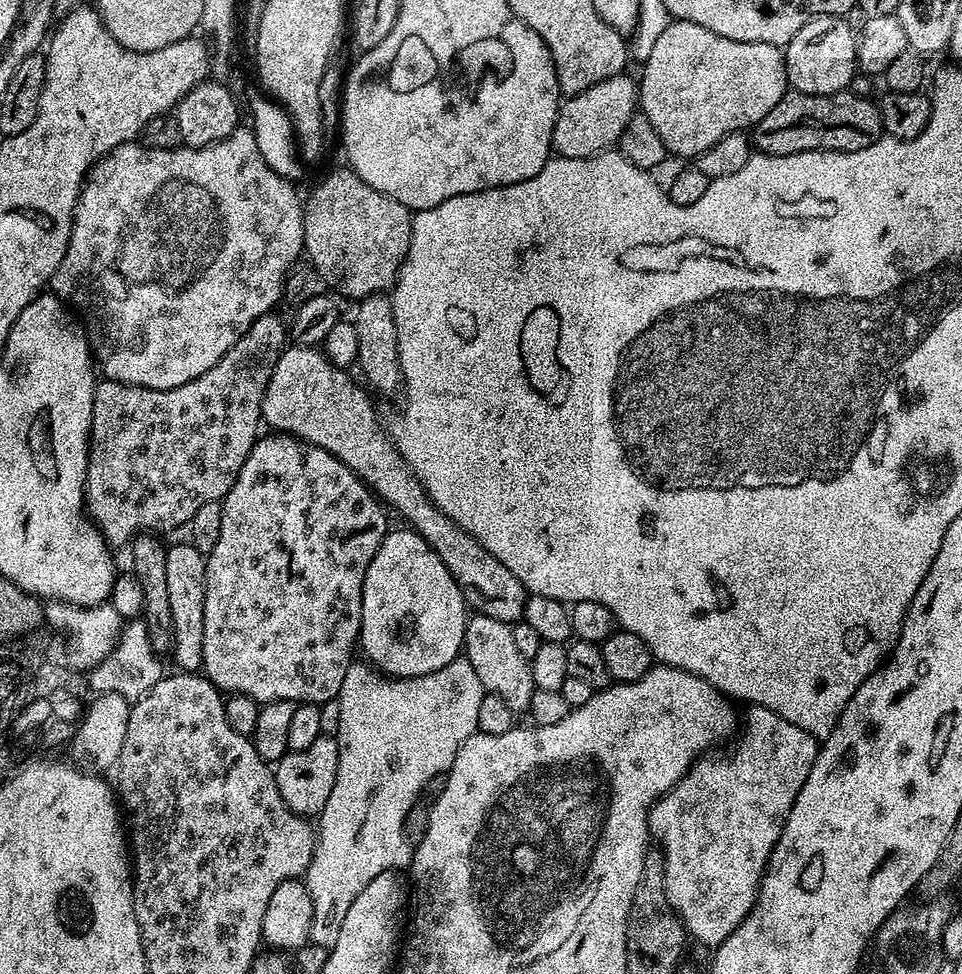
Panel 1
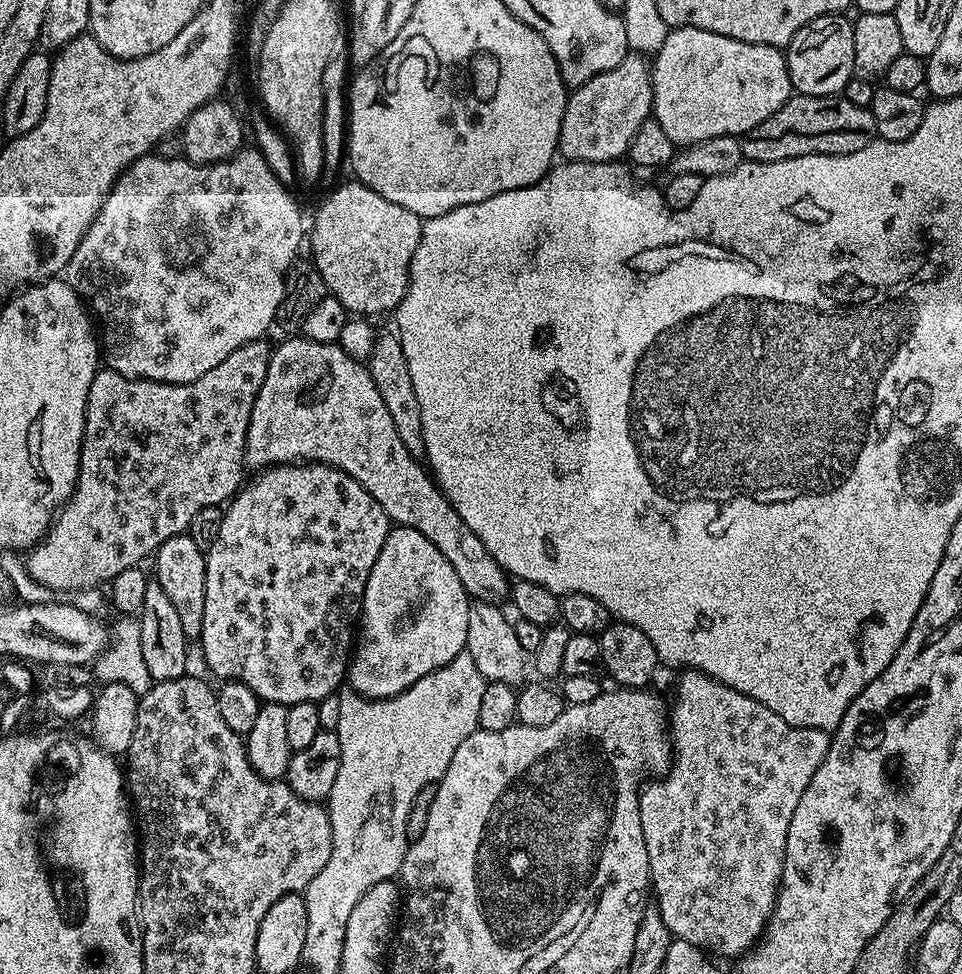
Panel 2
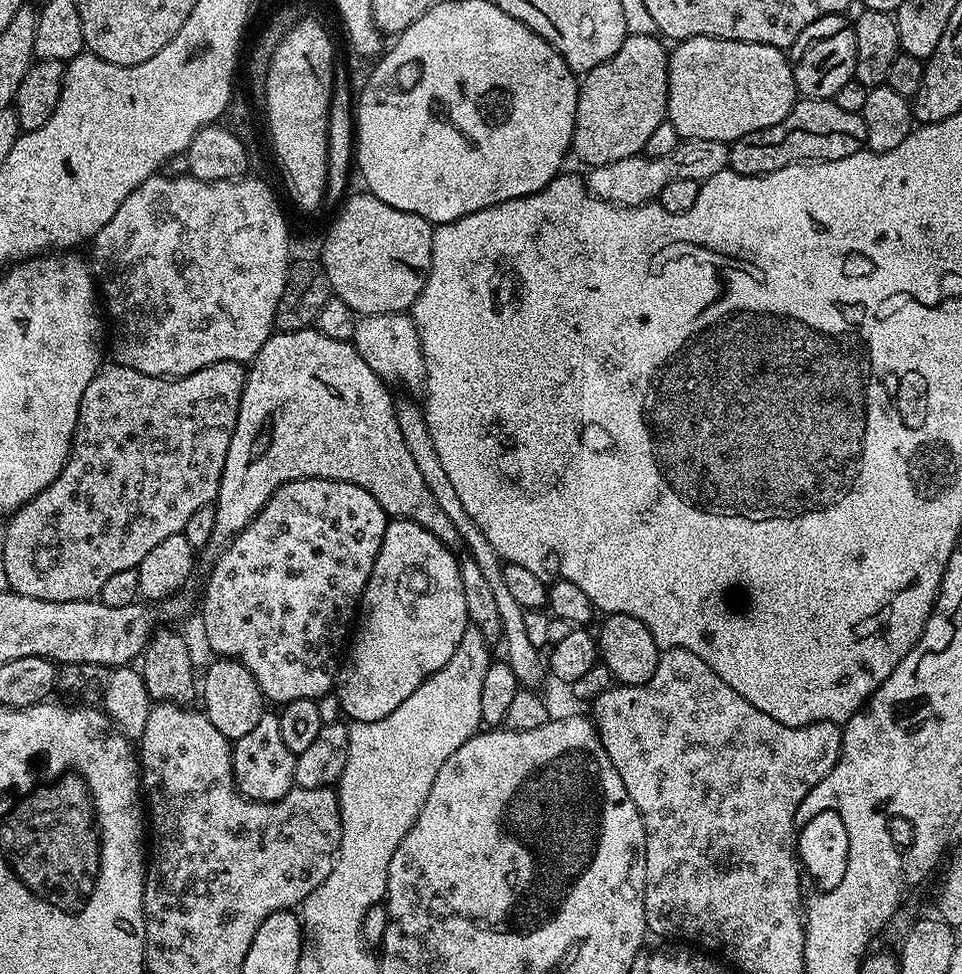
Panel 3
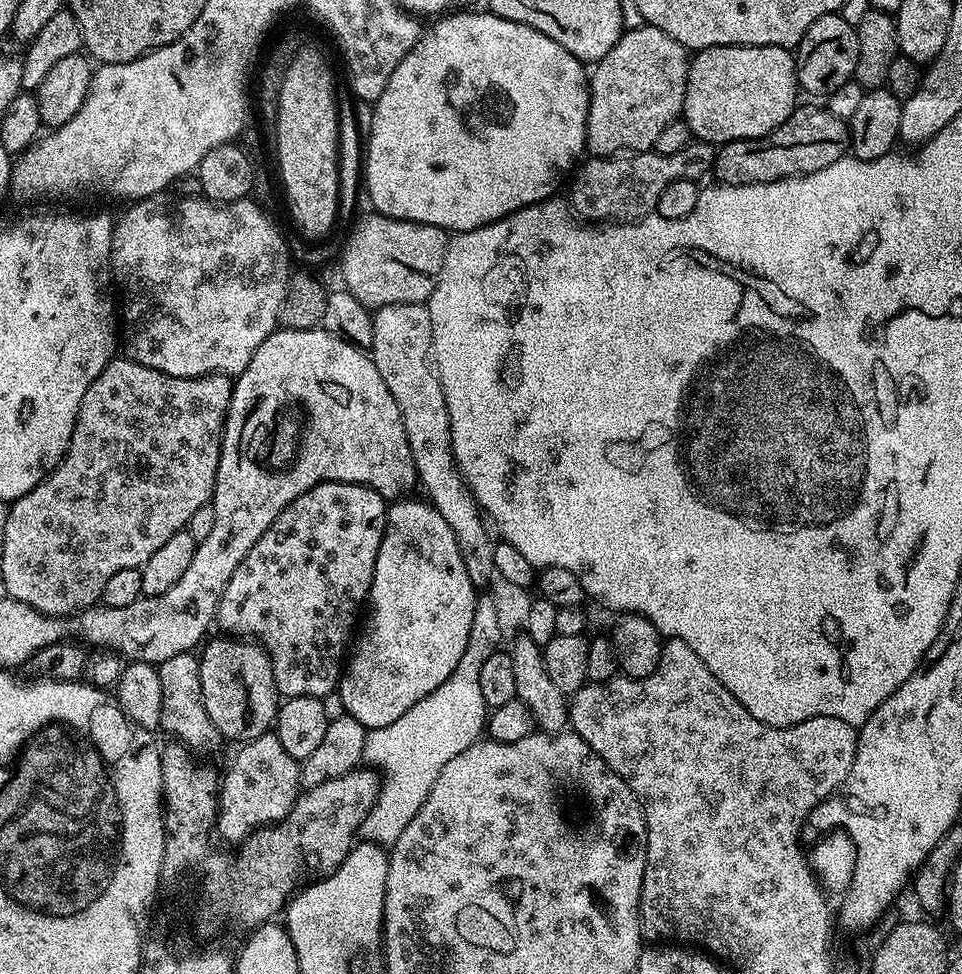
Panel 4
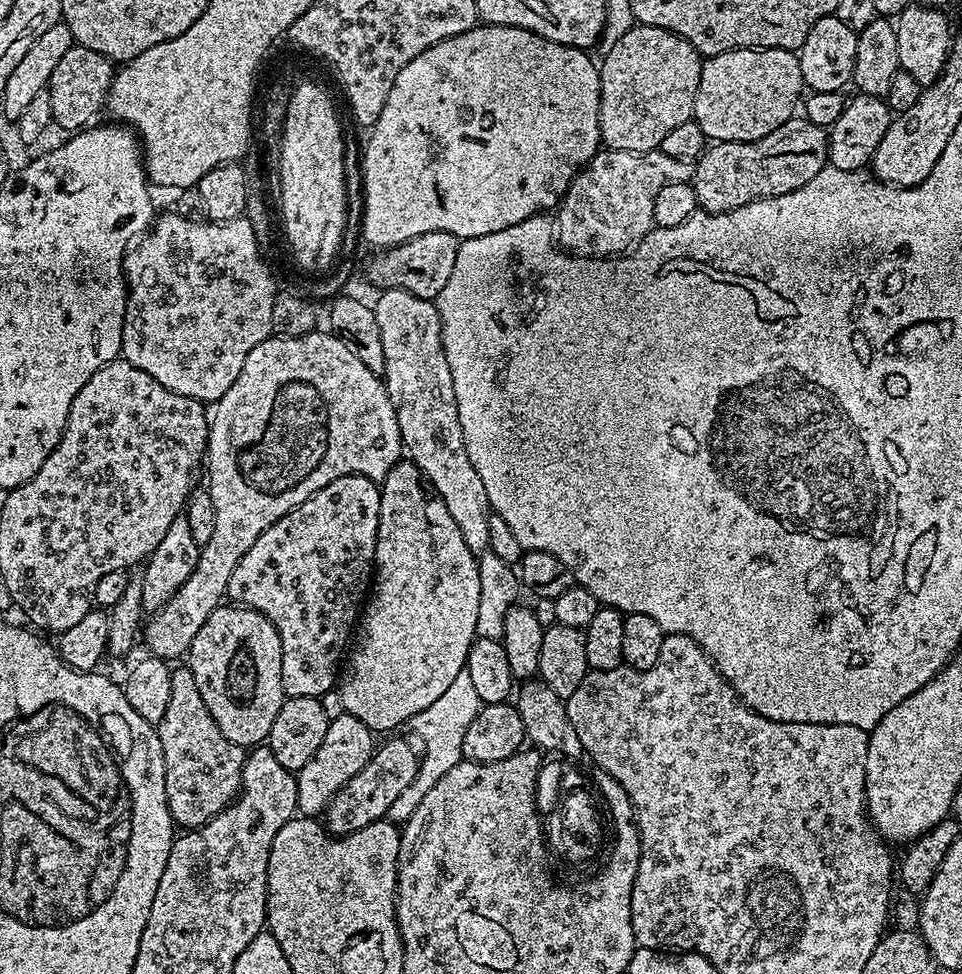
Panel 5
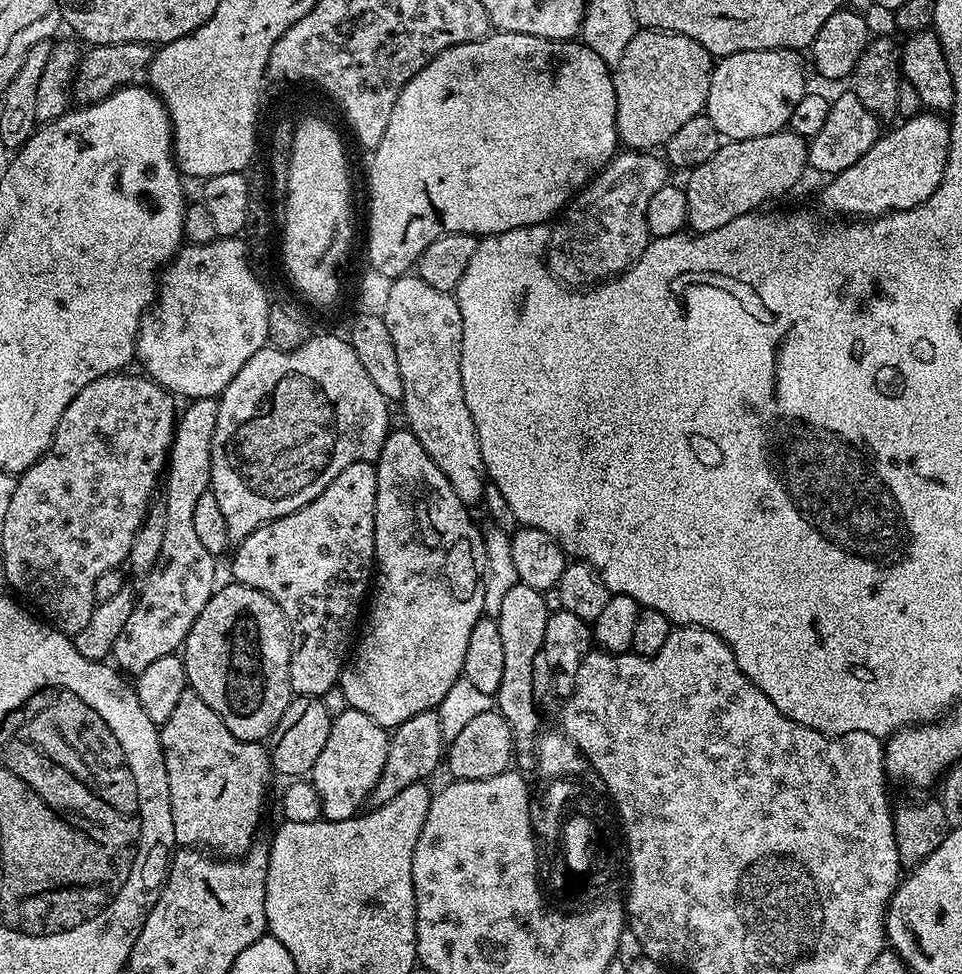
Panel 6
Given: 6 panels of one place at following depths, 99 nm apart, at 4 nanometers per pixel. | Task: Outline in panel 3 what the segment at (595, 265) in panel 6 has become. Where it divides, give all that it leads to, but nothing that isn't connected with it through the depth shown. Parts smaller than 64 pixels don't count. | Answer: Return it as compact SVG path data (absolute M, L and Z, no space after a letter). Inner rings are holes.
M681 140L680 145L663 158L631 156L618 162L598 164L587 169L586 188L608 204L622 208L637 208L639 204L653 203L659 197L662 186L679 182L681 178L705 181L728 168L728 144L723 140Z

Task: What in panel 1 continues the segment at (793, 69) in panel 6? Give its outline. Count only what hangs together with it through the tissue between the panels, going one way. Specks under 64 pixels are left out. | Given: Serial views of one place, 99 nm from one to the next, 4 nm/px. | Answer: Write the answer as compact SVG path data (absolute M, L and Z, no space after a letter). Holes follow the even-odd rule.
M673 19L668 23L654 50L650 50L650 58L642 62L642 68L644 73L638 76L639 111L650 118L654 130L658 130L658 138L662 138L673 157L695 158L710 150L718 138L755 128L789 91L784 53L777 45L734 42L730 38L722 38L722 34L714 34L714 30L706 30L706 26L685 20Z

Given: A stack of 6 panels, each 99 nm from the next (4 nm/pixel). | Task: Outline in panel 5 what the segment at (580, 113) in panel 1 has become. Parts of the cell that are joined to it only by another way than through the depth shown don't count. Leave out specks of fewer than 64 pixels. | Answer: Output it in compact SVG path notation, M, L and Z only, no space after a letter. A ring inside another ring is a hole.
M636 24L603 53L600 70L600 138L609 152L655 152L670 130L693 119L702 57L686 38L658 26Z

